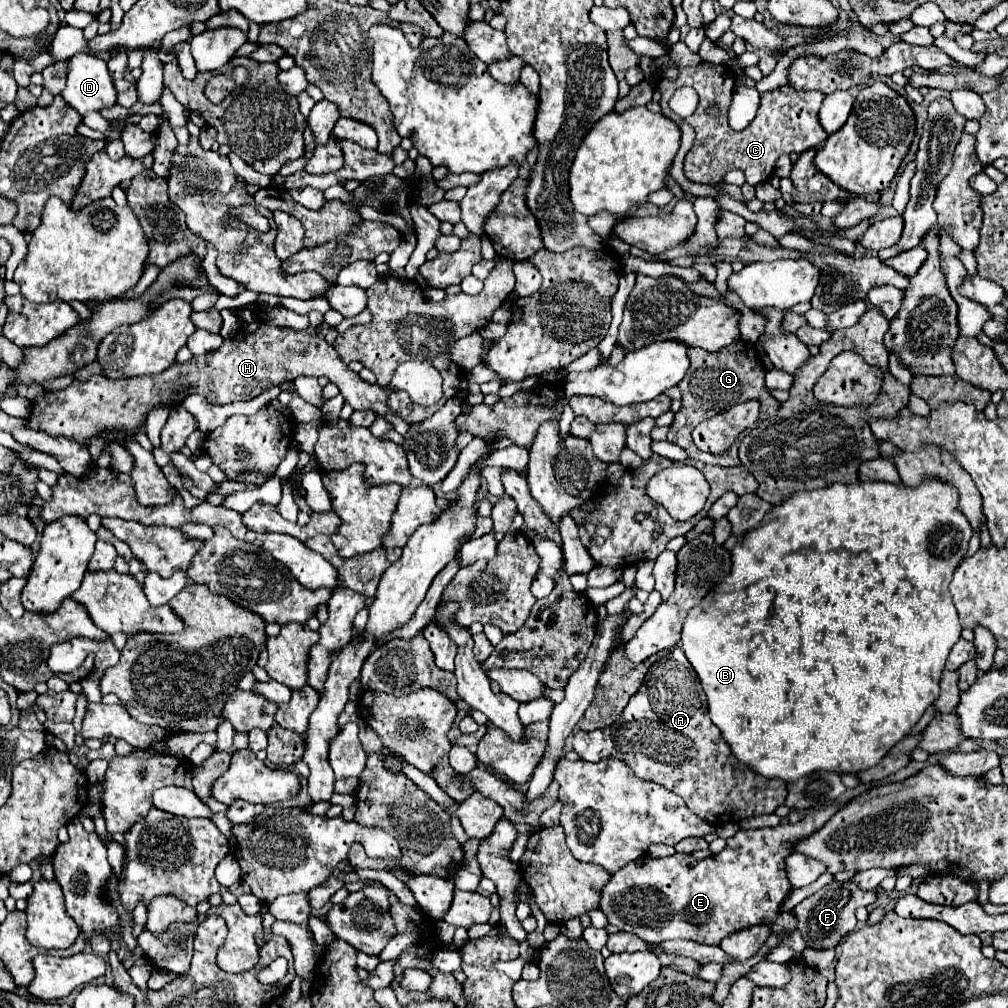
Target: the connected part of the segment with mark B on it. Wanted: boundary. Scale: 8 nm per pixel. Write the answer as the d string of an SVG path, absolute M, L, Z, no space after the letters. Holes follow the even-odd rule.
M925 478L925 482L917 488L889 482L855 482L833 484L821 490L799 490L779 506L773 506L773 510L763 518L761 526L749 530L739 542L739 548L731 550L729 576L725 576L703 598L703 602L687 614L681 650L701 680L701 686L707 694L711 720L721 730L721 736L731 746L737 760L747 762L765 778L781 778L785 782L797 780L815 770L857 774L881 762L881 758L903 736L907 736L907 732L939 696L939 680L945 660L961 636L957 610L947 588L953 570L967 552L973 530L965 514L961 514L957 502L957 490L939 478ZM863 554L873 554L873 562L865 564L869 558L863 558Z

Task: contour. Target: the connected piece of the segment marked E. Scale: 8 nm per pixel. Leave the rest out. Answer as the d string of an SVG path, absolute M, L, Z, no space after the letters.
M831 804L827 808L819 808L819 810L813 810L809 812L801 822L797 824L779 824L775 828L757 828L757 830L739 830L733 838L729 838L727 846L723 852L711 856L711 858L705 858L705 860L695 860L693 856L687 856L687 854L673 854L673 856L667 856L667 858L649 858L649 856L641 856L633 862L629 862L627 866L623 866L619 872L615 872L611 878L609 878L609 884L603 886L601 890L601 902L599 902L599 908L601 912L607 916L607 922L617 926L619 930L623 932L631 932L635 936L639 936L641 940L645 942L651 942L651 944L657 944L657 942L665 942L665 940L679 940L679 938L685 938L685 940L693 940L693 942L701 942L701 944L719 944L725 936L737 932L737 930L743 930L743 928L749 928L749 926L755 926L755 924L771 924L777 916L779 916L779 906L781 902L787 898L787 894L791 892L791 884L787 880L787 874L785 874L785 856L789 856L793 852L793 842L799 842L803 838L807 838L809 834L817 832L841 806L845 804Z

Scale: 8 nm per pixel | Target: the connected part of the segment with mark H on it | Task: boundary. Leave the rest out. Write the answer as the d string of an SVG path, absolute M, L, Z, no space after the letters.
M253 322L249 326L243 326L233 338L223 340L221 348L215 352L209 352L205 356L193 356L185 364L173 364L161 374L147 374L147 376L137 376L137 378L125 378L125 380L109 380L105 376L89 376L85 382L73 380L65 390L57 392L39 392L33 400L33 410L29 414L29 428L33 430L43 430L49 436L67 436L75 438L75 442L89 444L93 436L103 432L105 428L109 430L121 430L125 428L129 436L133 436L133 430L145 422L149 410L153 410L159 404L179 404L183 402L189 394L203 394L211 404L231 404L237 400L251 400L259 396L261 392L277 386L279 382L293 380L291 376L325 376L329 378L335 386L339 386L341 396L345 398L347 404L353 406L353 410L373 410L375 414L387 414L391 412L387 408L387 390L377 386L377 384L367 384L359 378L359 374L351 372L349 366L345 366L335 352L333 346L325 342L323 336L317 334L315 328L305 328L305 330L291 330L291 328L275 328L267 326L263 322Z

